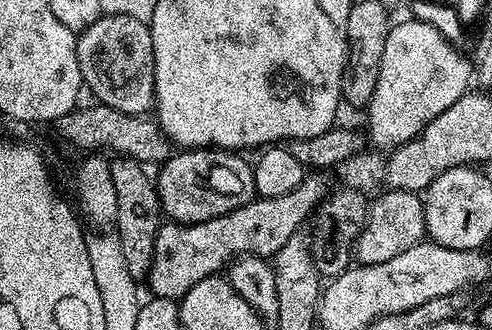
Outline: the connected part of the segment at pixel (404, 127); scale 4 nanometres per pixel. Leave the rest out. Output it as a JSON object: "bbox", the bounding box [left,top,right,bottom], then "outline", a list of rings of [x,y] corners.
{"bbox":[368,18,472,150],"outline":[[[407,18],[403,24],[395,23],[393,27],[391,27],[390,33],[388,34],[388,42],[384,42],[384,62],[381,66],[380,78],[377,82],[377,90],[374,92],[373,98],[368,105],[368,113],[370,112],[370,136],[368,132],[369,143],[371,140],[371,142],[378,148],[393,150],[401,147],[402,144],[408,143],[410,140],[415,140],[417,136],[430,125],[432,118],[444,114],[444,110],[448,110],[452,106],[452,102],[456,102],[464,93],[466,93],[472,84],[472,64],[469,64],[469,62],[466,61],[465,58],[454,48],[457,47],[455,47],[451,41],[445,40],[431,24],[425,24],[423,20]]]}

